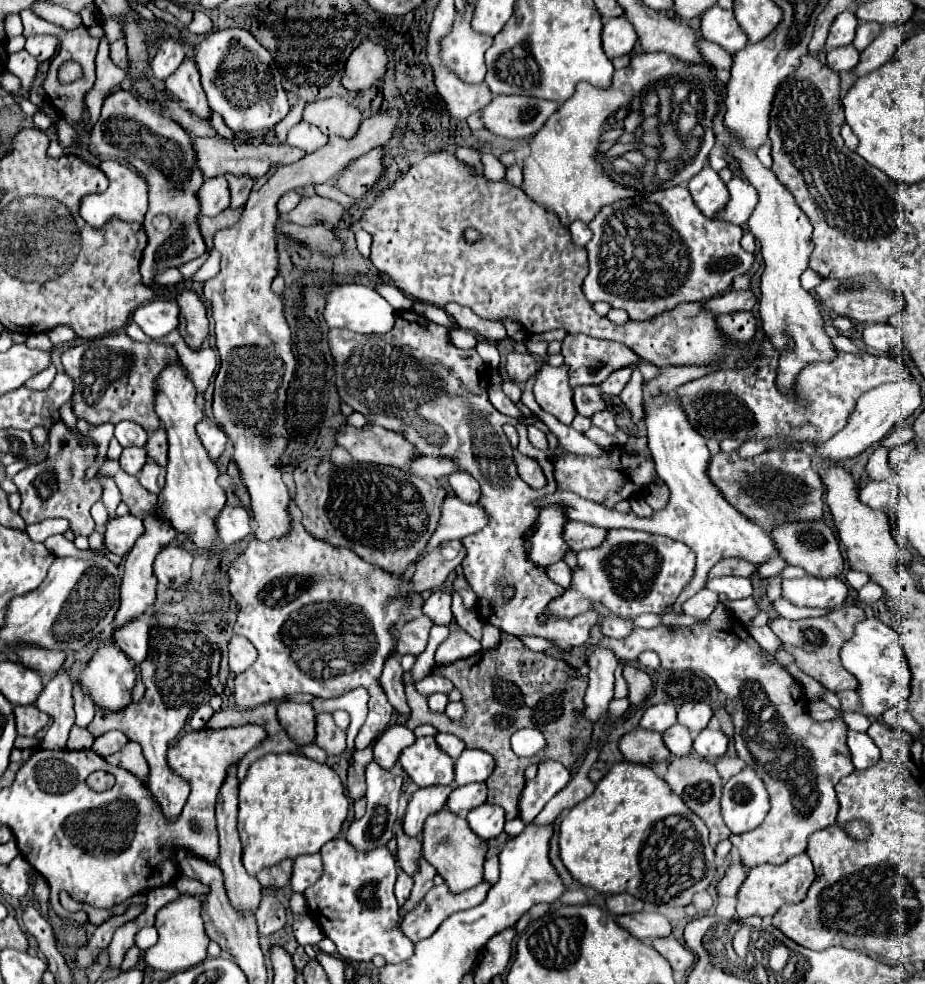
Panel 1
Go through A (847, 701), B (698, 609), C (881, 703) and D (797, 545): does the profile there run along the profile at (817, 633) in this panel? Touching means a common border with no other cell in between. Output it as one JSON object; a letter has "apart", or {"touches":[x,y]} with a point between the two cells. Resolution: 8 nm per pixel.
{"A":{"touches":[845,689]},"B":"apart","C":{"touches":[840,656]},"D":"apart"}

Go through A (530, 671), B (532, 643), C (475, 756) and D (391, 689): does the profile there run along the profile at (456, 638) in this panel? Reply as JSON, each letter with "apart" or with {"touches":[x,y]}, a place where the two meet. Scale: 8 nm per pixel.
{"A":{"touches":[459,659]},"B":"apart","C":"apart","D":"apart"}

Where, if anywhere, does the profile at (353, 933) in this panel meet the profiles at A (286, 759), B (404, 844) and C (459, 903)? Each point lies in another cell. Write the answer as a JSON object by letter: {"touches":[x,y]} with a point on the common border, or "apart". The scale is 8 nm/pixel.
{"A":{"touches":[326,843]},"B":{"touches":[397,861]},"C":{"touches":[404,932]}}

